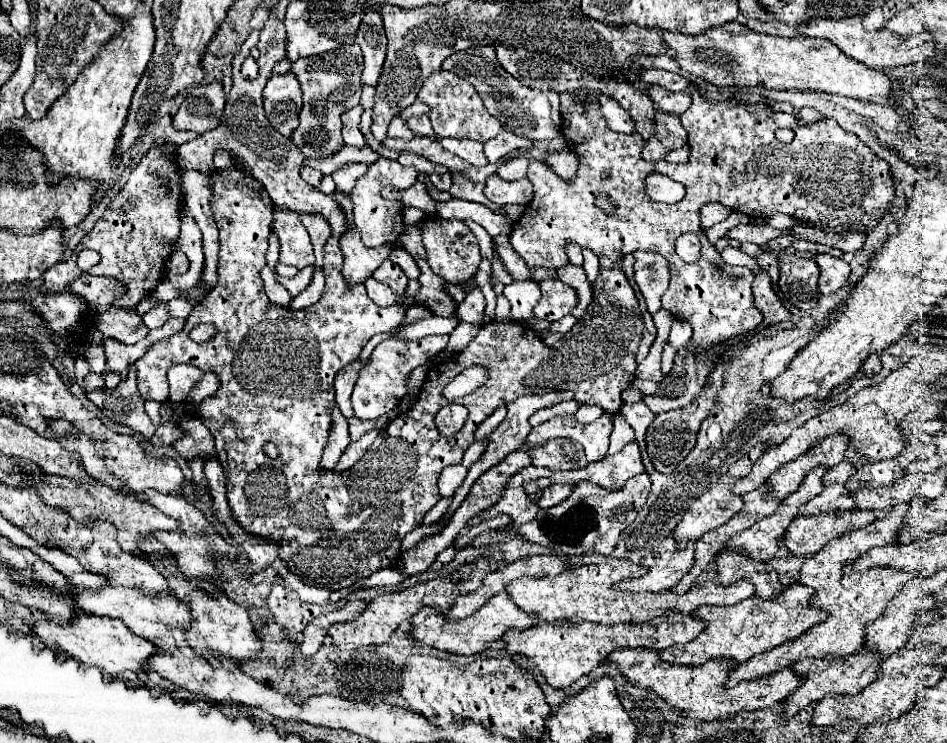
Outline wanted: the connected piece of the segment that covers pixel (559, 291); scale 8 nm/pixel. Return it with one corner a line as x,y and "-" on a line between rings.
541,280
539,282
543,298
533,308
533,316
539,320
561,320
571,312
571,308
577,304
577,294
571,286
559,282
559,280

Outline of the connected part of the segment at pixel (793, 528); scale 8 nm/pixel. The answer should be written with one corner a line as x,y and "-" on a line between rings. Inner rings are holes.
845,510
837,514
825,514
825,518
795,518
785,530
785,546
795,556
817,554
829,540
843,536
845,532
869,526
875,520
875,512
861,514
857,510

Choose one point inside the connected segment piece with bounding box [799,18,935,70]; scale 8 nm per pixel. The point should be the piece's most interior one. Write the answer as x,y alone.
880,49

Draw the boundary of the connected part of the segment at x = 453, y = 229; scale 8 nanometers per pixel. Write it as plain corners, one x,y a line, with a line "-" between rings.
435,216
425,218
425,252
427,252
427,262
435,274
445,278
449,284
463,284
475,276
479,270
481,254
477,246
475,234
465,226
461,220
445,220

